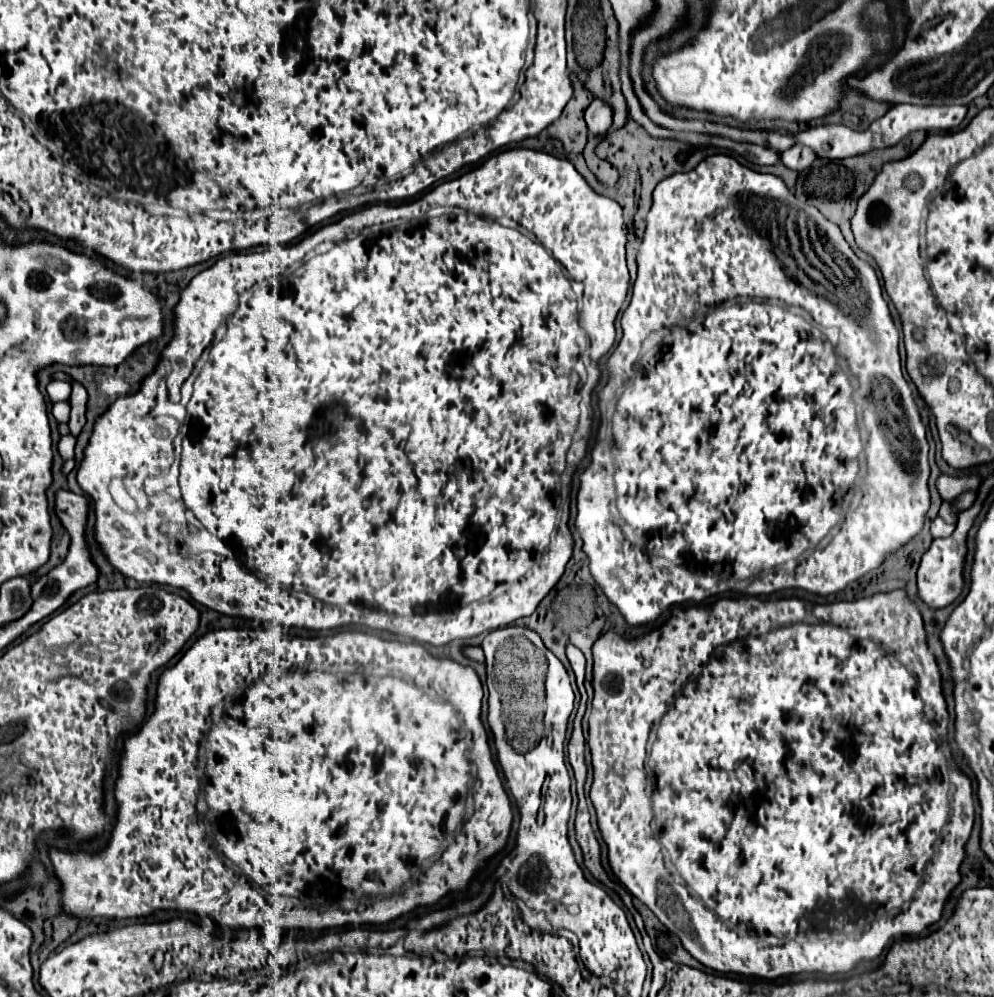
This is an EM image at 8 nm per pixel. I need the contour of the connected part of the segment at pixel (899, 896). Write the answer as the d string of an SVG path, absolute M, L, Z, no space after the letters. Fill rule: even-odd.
M902 590L878 592L854 602L836 604L808 604L806 600L795 600L793 597L764 600L748 596L720 598L710 606L710 610L702 606L676 607L662 626L644 636L622 638L616 632L606 632L594 642L592 656L594 698L588 738L594 782L590 790L590 800L598 816L600 834L608 846L610 868L614 876L658 916L668 932L680 938L682 946L700 964L722 974L758 976L766 980L806 972L846 974L854 970L862 960L872 960L880 956L886 942L890 942L892 938L918 936L924 928L942 918L944 906L952 890L960 884L964 846L970 838L974 824L973 788L970 778L952 760L950 748L944 754L940 746L940 739L947 742L948 726L940 670L934 654L928 650L926 644L922 614L916 602L910 600ZM671 708L674 716L667 715ZM874 904L886 908L886 912L900 912L894 918L874 914L866 916L864 906L874 908Z

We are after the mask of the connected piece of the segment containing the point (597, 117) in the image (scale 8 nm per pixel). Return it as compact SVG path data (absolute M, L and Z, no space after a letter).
M594 98L592 104L586 108L586 124L590 134L604 136L612 124L612 108L600 98Z

